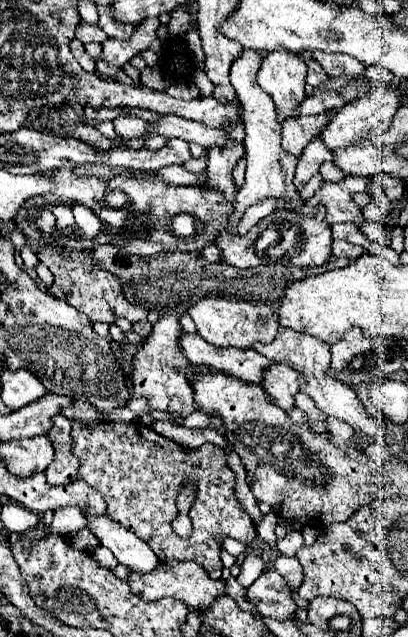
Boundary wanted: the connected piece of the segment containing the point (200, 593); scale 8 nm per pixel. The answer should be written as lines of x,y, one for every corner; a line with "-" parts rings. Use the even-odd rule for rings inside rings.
196,562
164,564
164,568
160,568
160,572
150,572
148,576
136,576
136,572
134,572
130,576
128,584
130,584
132,592
146,602
172,596
176,600
182,600
186,606
190,606
196,612
204,612
204,608
212,608
216,598
226,596
226,582
222,578
218,578
218,580
210,578
206,568
204,566
200,568
200,564
196,564

